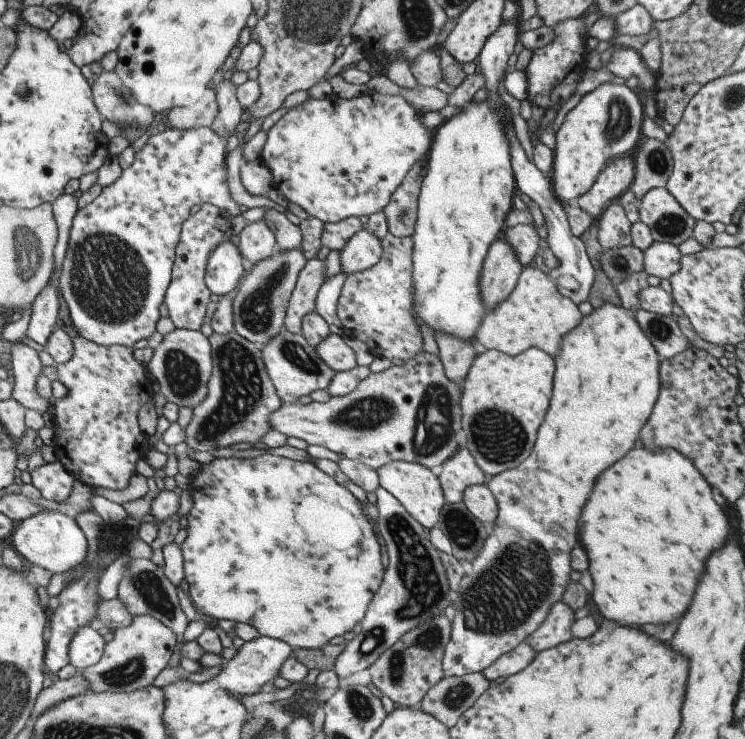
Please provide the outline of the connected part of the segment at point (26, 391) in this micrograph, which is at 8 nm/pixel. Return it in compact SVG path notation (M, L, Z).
M16 341L11 346L12 374L14 377L11 398L23 404L26 409L51 412L52 405L42 398L36 390L37 378L41 375L43 365L38 357L38 350L24 341Z

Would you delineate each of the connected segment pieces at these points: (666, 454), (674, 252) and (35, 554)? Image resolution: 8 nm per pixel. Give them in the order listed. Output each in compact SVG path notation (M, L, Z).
M668 447L632 448L596 480L580 516L580 542L589 560L594 583L591 596L598 612L624 626L666 624L682 618L692 602L706 558L726 542L728 528L728 518L714 500L711 484L684 453Z
M654 241L643 251L643 270L661 279L669 279L680 270L682 257L676 245Z
M44 511L17 523L12 531L12 544L28 566L36 564L53 574L76 569L85 562L88 552L88 541L76 519L58 511Z

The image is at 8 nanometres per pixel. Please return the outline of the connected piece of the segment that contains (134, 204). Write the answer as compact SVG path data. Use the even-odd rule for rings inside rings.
M167 127L163 132L155 132L148 138L142 149L135 152L135 159L131 166L124 169L116 181L104 187L101 194L95 200L87 204L85 208L78 210L75 214L69 234L69 245L63 260L59 288L62 291L64 300L67 302L73 325L81 337L99 345L124 345L134 348L133 346L138 340L142 340L142 338L148 340L152 336L152 333L156 330L156 322L160 318L158 306L165 299L165 294L171 281L171 270L175 261L175 248L180 242L181 228L184 221L188 220L192 206L213 202L218 208L225 210L232 217L241 214L240 205L232 199L230 191L228 191L228 183L226 182L226 142L227 140L219 137L211 127L196 127L193 129Z

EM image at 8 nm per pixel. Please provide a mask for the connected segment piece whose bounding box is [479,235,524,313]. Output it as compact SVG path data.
M500 235L490 245L480 272L480 296L486 313L510 296L523 270L515 251Z

